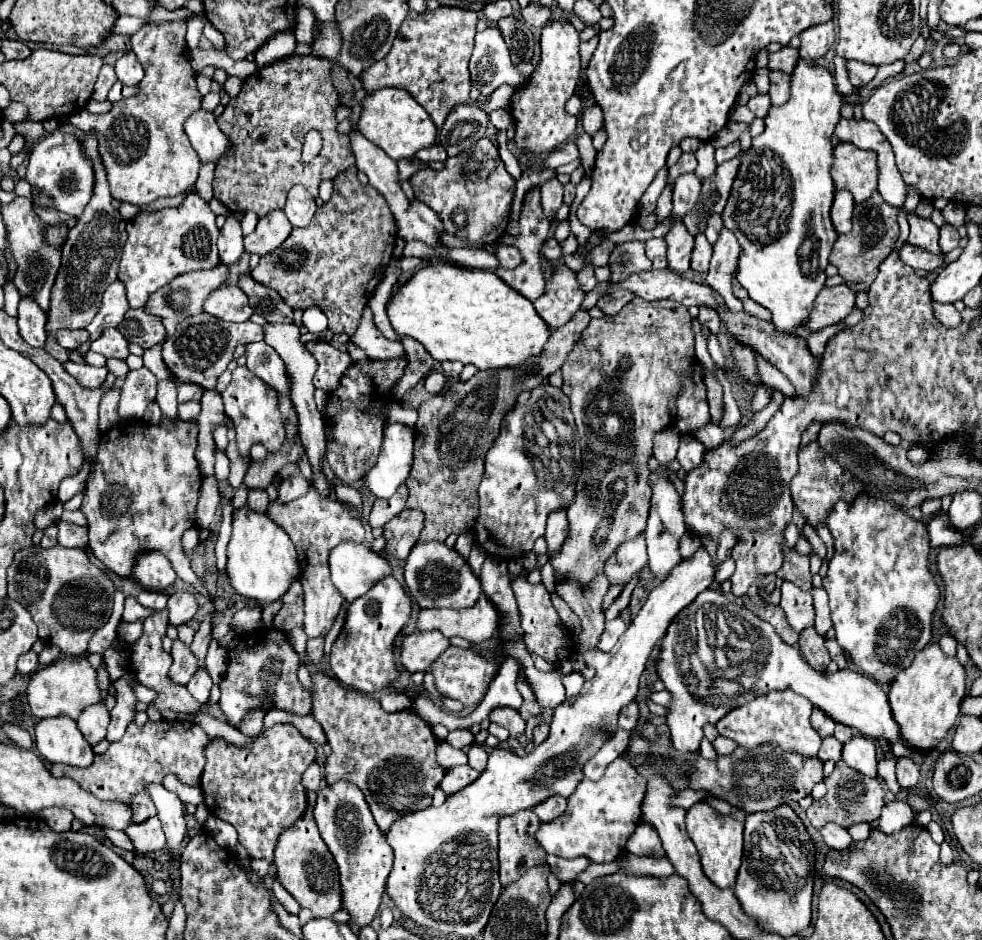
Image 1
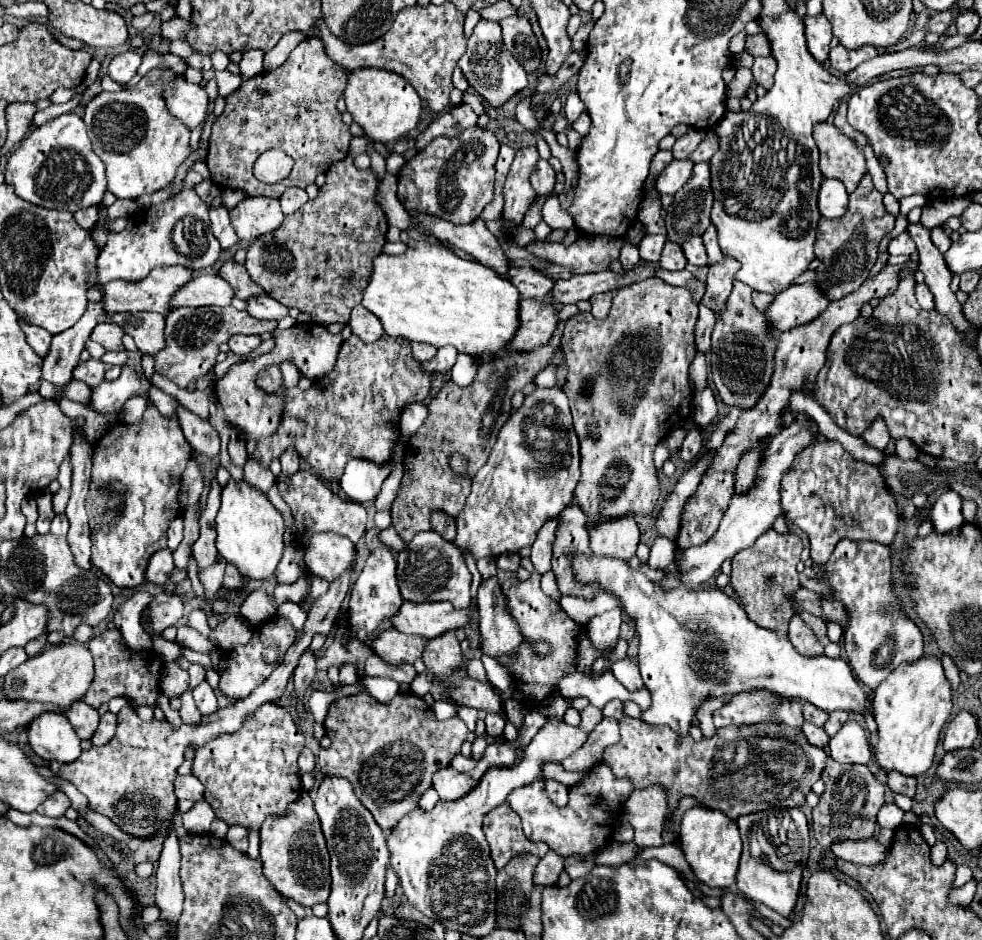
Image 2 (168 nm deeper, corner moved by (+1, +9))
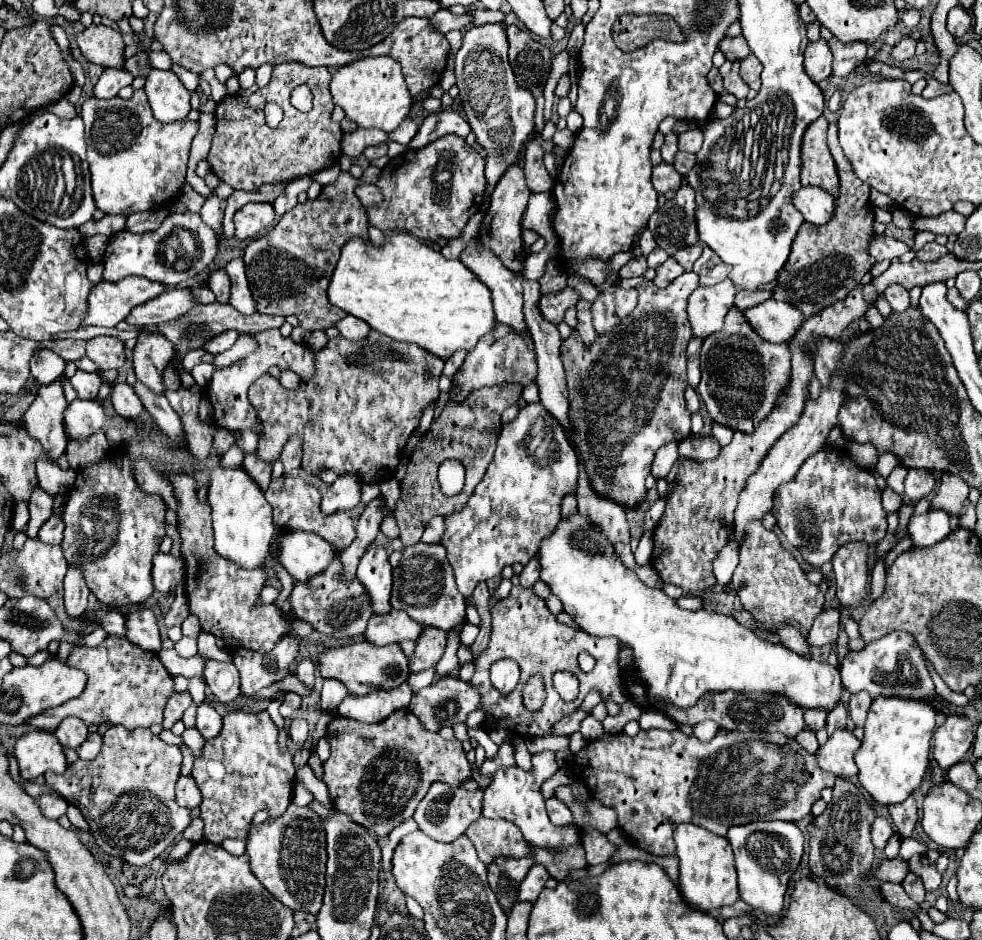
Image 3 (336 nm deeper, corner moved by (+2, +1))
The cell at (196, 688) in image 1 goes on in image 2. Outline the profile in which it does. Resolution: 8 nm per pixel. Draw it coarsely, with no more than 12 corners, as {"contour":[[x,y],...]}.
{"contour":[[207,680],[193,688],[203,716],[217,710],[217,696]]}

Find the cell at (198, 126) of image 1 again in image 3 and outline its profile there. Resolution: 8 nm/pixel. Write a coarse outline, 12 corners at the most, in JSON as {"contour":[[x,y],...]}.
{"contour":[[152,68],[144,90],[156,120],[188,116],[190,92],[174,72]]}

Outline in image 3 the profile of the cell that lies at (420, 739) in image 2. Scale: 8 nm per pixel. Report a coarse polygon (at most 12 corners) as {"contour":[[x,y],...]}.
{"contour":[[408,708],[334,716],[322,780],[378,838],[434,782],[472,778],[462,744]]}

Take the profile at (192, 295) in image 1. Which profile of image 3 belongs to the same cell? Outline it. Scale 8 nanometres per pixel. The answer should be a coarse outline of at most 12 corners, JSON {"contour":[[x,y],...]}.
{"contour":[[146,278],[100,282],[80,326],[116,326],[164,292]]}

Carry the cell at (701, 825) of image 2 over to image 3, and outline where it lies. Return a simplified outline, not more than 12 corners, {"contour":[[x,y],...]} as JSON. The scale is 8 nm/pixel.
{"contour":[[674,830],[686,906],[716,914],[740,896],[728,840]]}

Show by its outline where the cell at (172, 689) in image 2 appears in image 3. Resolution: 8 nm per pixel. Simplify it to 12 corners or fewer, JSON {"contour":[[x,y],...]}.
{"contour":[[188,692],[174,694],[164,708],[166,730],[182,718],[192,704]]}

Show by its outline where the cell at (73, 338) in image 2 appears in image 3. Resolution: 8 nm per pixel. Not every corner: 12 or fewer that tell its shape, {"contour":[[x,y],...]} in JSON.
{"contour":[[62,382],[38,390],[24,414],[28,436],[56,462],[68,444]]}

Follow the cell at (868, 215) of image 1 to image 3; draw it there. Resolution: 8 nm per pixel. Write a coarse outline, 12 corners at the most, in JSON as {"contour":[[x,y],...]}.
{"contour":[[828,128],[840,178],[832,220],[802,224],[774,300],[804,318],[874,264],[870,186]]}

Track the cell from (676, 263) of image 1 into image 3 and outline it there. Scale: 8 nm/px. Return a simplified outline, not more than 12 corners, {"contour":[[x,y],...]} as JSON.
{"contour":[[668,258],[652,280],[658,288],[668,286],[684,268]]}

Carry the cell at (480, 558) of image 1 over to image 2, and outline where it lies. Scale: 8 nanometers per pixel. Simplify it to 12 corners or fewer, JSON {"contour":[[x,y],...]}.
{"contour":[[477,601],[403,602],[393,626],[405,634],[441,636],[465,628]]}

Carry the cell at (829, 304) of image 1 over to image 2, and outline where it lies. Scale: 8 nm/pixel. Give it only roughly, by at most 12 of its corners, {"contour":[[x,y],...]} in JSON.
{"contour":[[815,282],[777,294],[765,314],[779,332],[815,320],[831,300]]}

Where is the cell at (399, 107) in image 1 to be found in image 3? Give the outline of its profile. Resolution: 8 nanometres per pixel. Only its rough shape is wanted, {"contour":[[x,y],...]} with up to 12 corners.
{"contour":[[400,64],[336,68],[334,104],[360,128],[392,132],[412,102]]}

